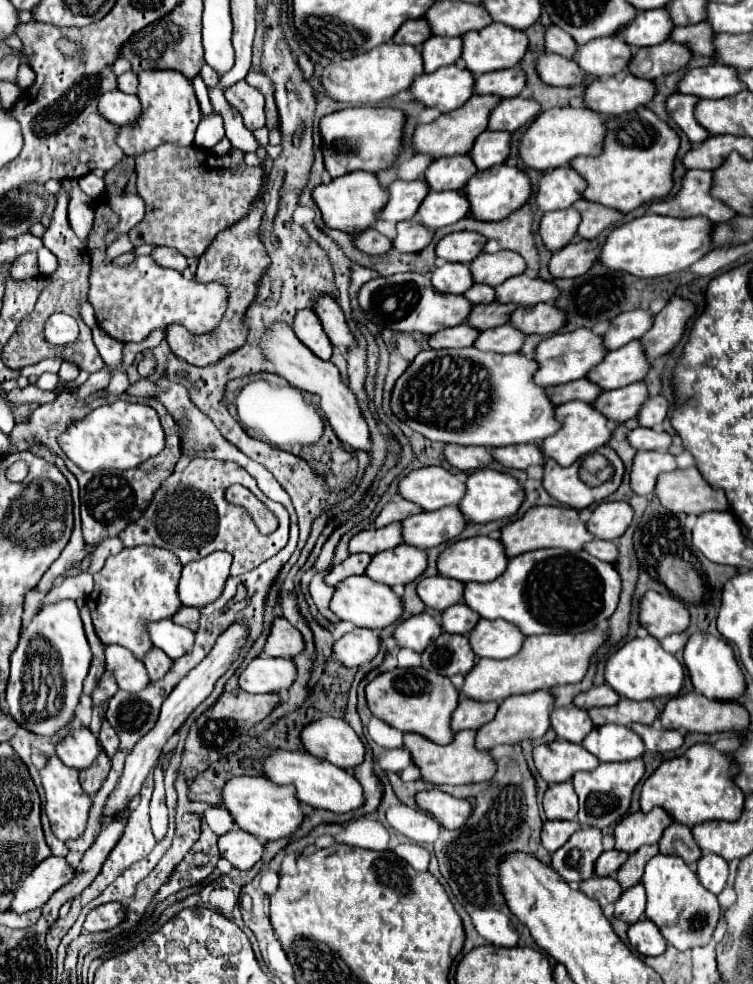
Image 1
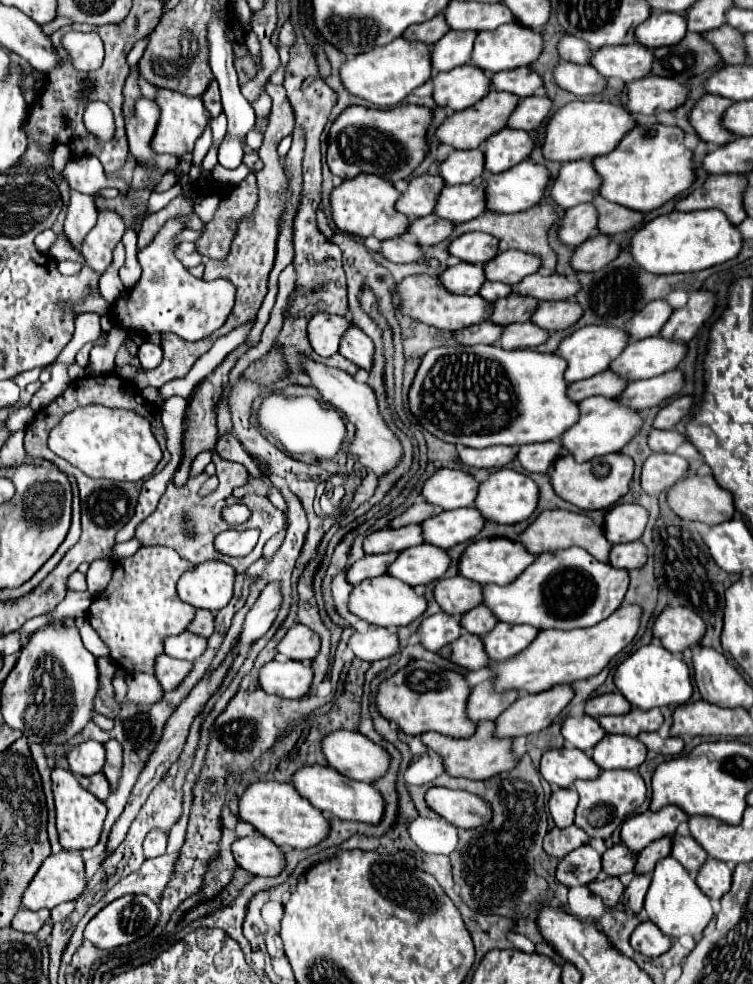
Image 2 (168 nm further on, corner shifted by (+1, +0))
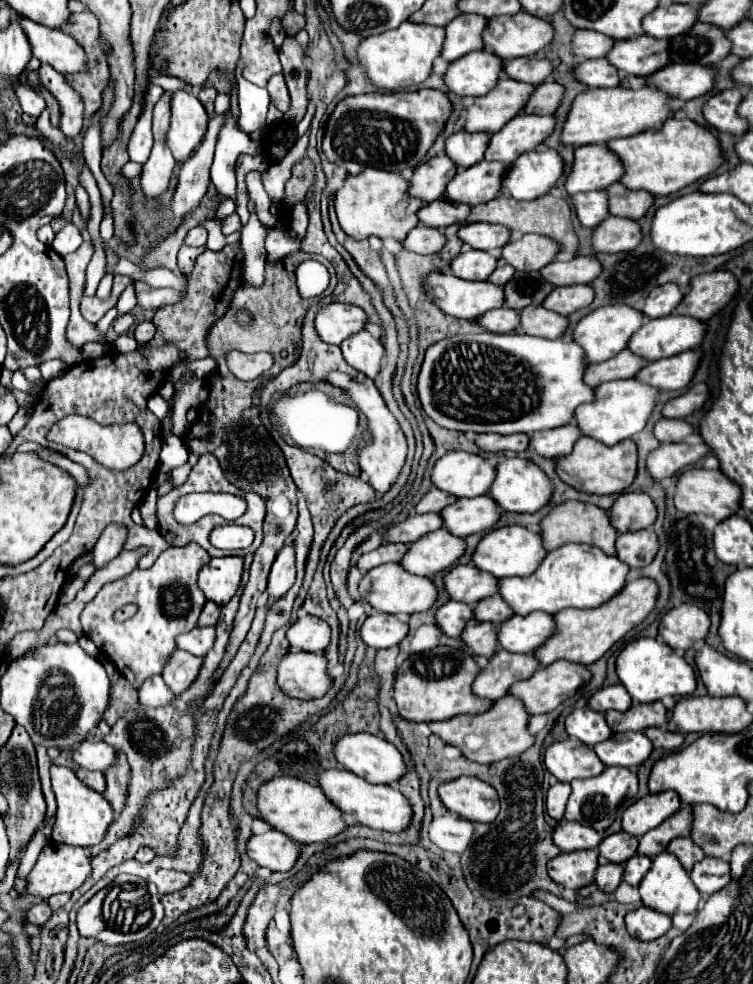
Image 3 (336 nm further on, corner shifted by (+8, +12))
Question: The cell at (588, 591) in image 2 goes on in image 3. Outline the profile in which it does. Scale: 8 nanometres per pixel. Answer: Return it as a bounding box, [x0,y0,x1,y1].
[499,543,629,615]

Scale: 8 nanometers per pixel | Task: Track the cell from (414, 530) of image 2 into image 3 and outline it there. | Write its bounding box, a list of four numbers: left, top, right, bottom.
[387,513,443,543]

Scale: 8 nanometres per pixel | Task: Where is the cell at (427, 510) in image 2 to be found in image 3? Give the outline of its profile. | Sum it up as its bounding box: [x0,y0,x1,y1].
[415,489,457,513]

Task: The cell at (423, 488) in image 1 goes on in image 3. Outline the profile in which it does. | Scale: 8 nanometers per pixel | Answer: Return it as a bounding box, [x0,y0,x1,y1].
[433,451,495,497]

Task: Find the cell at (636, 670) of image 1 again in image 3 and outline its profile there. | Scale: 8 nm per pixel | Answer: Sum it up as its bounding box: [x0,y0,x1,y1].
[617,637,697,703]

